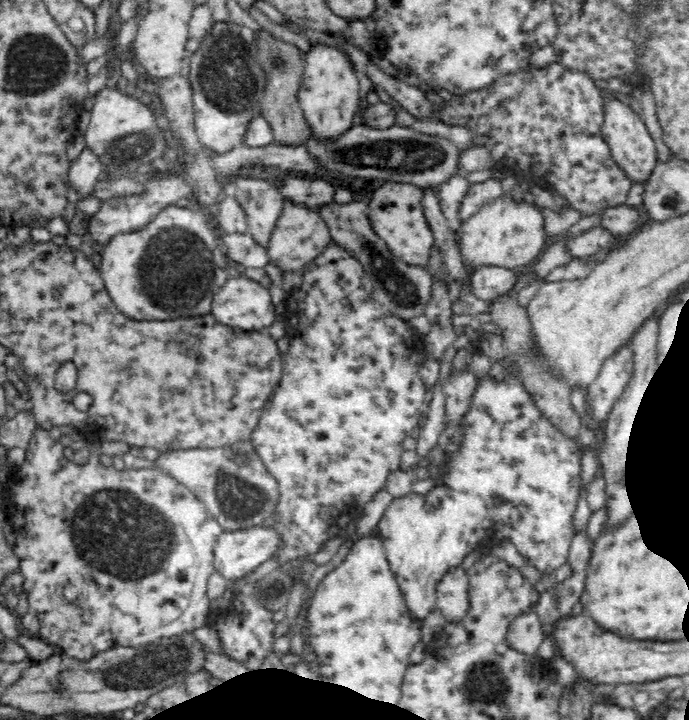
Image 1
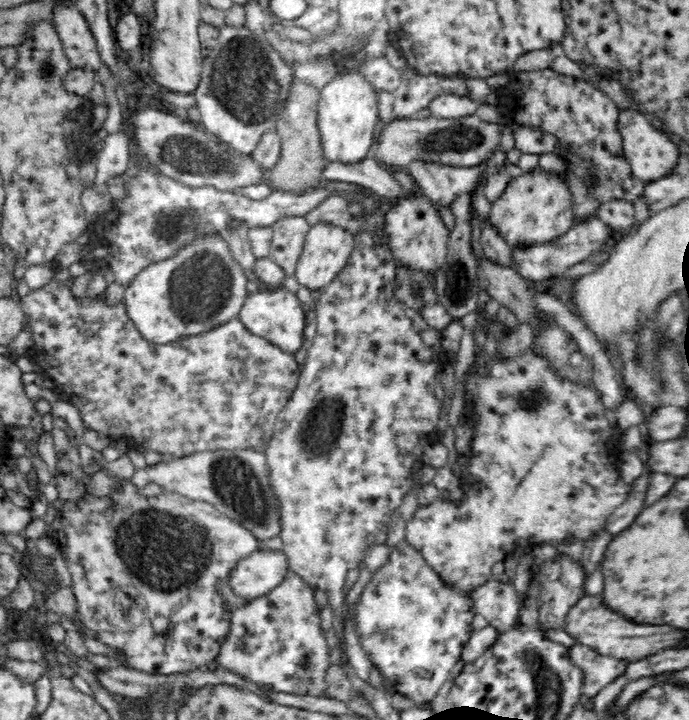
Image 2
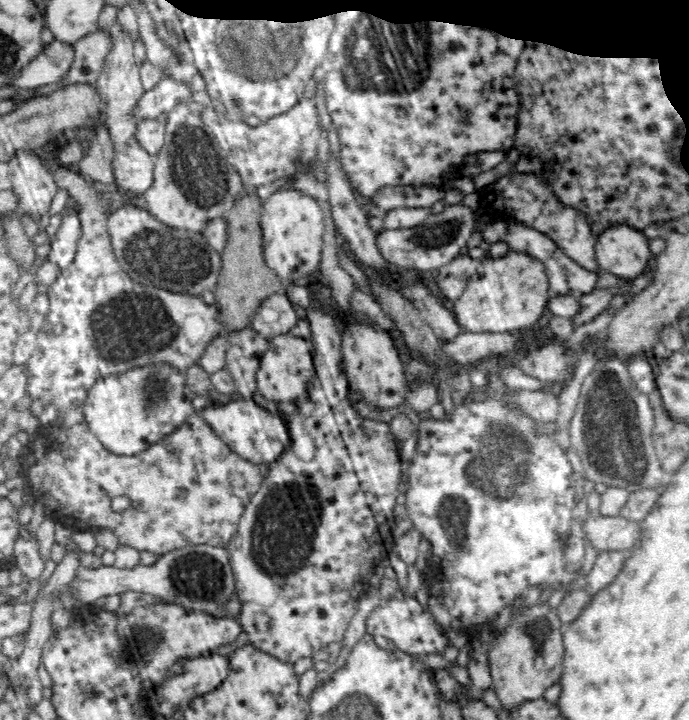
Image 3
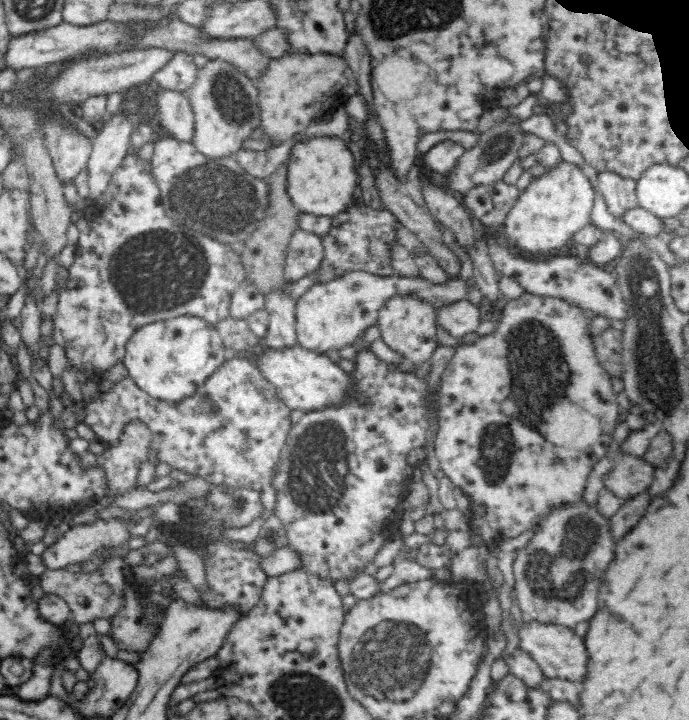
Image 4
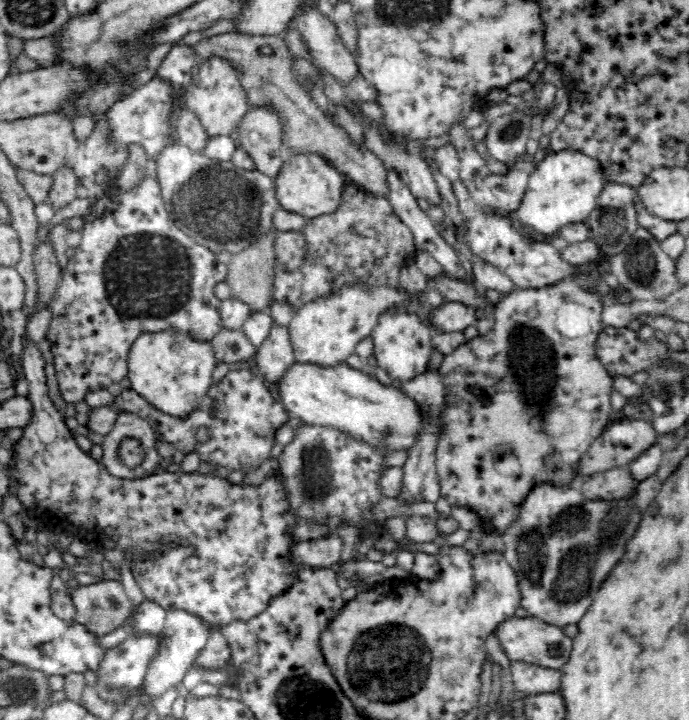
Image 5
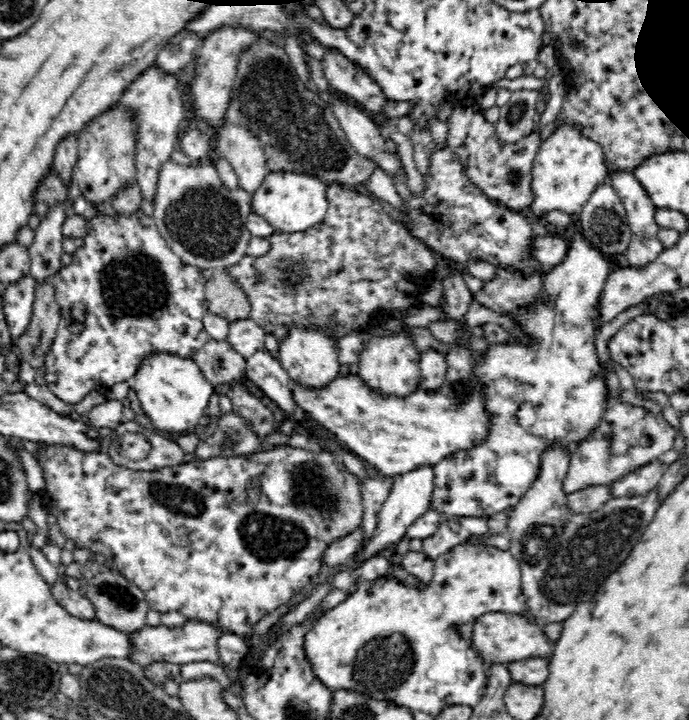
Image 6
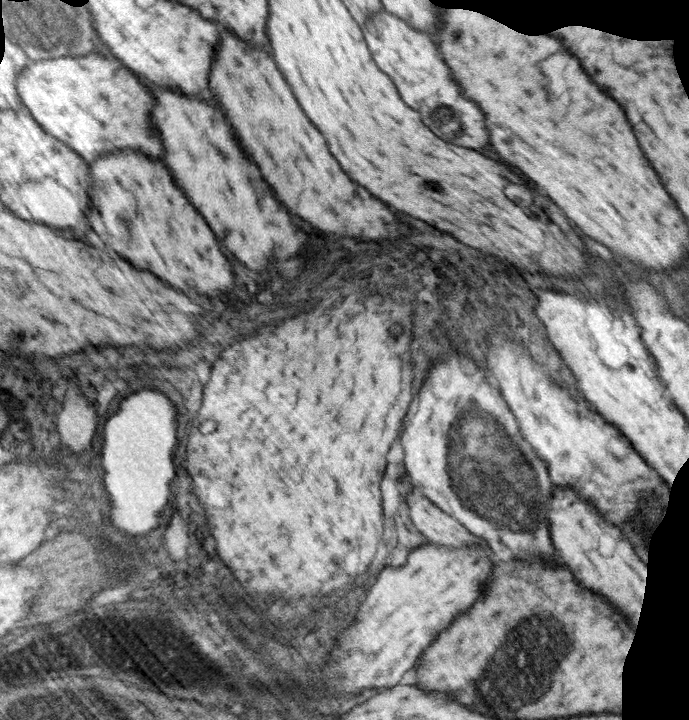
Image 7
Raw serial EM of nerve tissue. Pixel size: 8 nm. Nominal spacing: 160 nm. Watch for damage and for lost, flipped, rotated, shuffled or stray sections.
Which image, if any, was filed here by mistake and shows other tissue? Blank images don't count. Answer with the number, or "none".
7

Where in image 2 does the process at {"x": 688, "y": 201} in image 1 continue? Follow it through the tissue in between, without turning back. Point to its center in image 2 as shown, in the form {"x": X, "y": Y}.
{"x": 688, "y": 174}

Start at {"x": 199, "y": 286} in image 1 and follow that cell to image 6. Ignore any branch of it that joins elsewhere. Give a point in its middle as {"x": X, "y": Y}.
{"x": 172, "y": 387}

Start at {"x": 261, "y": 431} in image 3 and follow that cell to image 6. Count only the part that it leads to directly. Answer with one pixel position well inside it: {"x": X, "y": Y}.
{"x": 391, "y": 434}

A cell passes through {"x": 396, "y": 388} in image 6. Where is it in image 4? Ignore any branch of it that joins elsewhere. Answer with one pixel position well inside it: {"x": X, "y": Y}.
{"x": 408, "y": 324}

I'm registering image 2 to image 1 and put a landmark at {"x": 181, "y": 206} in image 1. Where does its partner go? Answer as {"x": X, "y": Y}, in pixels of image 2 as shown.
{"x": 206, "y": 221}

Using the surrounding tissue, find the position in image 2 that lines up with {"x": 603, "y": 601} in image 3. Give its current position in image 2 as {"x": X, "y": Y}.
{"x": 636, "y": 518}

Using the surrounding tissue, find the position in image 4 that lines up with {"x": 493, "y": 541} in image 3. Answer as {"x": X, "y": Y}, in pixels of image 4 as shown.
{"x": 533, "y": 474}

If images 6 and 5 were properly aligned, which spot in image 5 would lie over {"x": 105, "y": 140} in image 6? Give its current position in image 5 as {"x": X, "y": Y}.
{"x": 117, "y": 138}

